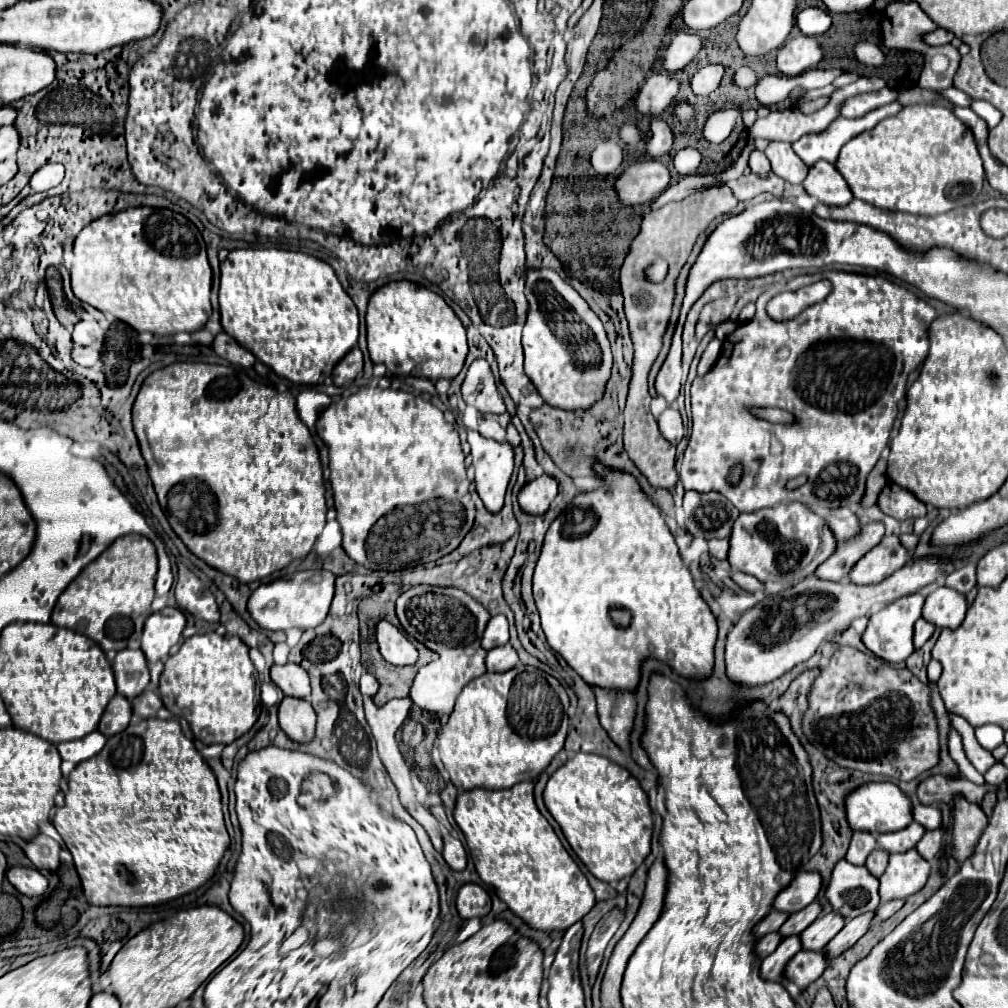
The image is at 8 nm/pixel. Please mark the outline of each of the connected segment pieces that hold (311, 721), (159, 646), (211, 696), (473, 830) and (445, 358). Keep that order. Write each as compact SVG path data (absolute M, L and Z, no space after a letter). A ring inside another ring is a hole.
M285 696L279 704L279 724L297 742L307 742L315 734L315 710L303 698Z
M163 608L153 612L141 634L141 650L149 662L163 660L169 650L181 640L185 614L179 608Z
M215 632L191 636L181 644L177 654L167 658L159 678L159 694L161 694L163 706L167 706L173 716L183 716L189 722L195 738L203 744L215 744L215 742L231 744L235 738L243 736L257 722L259 704L261 704L259 688L255 682L255 668L249 658L249 648L237 636L219 636Z
M521 782L507 790L465 790L457 798L453 816L465 834L483 884L491 886L531 928L545 932L567 930L595 906L595 892L587 876L537 810L533 782Z
M409 280L387 282L369 298L365 322L371 360L385 364L393 374L435 382L437 378L455 378L463 370L467 356L465 328L451 306L425 286Z

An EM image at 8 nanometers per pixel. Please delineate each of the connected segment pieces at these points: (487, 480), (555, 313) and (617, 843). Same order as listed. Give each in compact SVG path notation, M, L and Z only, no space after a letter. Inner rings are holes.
M469 430L469 446L475 468L475 488L489 512L503 508L505 490L513 474L513 448Z
M529 268L525 280L525 296L529 302L527 322L523 328L523 350L525 350L525 372L537 386L543 400L555 408L577 410L589 408L603 396L603 388L611 376L611 348L601 320L589 308L589 304L577 294L577 290L565 282L551 268Z
M575 754L571 756L559 770L553 772L549 778L543 800L551 816L561 826L567 842L575 850L575 854L583 860L591 874L595 874L603 882L619 882L625 876L631 876L641 862L647 858L651 850L651 834L653 834L653 820L649 816L649 802L647 794L641 790L639 782L619 764L597 756L597 754Z

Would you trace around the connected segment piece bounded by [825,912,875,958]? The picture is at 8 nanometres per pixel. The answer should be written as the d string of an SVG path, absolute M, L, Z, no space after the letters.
M867 912L867 914L863 914L863 916L857 916L857 918L853 918L853 920L849 920L849 922L845 924L845 928L827 944L827 948L825 948L827 956L833 958L833 956L839 956L841 952L849 950L849 948L869 930L873 918L875 918L875 912Z

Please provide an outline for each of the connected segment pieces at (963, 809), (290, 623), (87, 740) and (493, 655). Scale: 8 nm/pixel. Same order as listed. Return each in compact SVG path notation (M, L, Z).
M961 796L953 802L955 808L955 828L953 828L953 856L963 862L971 856L981 832L987 826L987 816L981 806L963 800Z
M305 570L295 572L289 580L275 580L261 584L249 598L247 610L251 618L265 630L287 630L287 628L315 628L319 626L331 606L335 594L335 574L329 570Z
M91 732L85 738L57 744L57 750L61 754L61 760L69 760L73 764L79 764L79 762L83 762L83 760L93 758L95 754L99 754L99 750L103 746L105 746L105 736L101 732Z
M511 644L497 646L487 652L487 670L489 672L507 672L519 662L519 656Z

